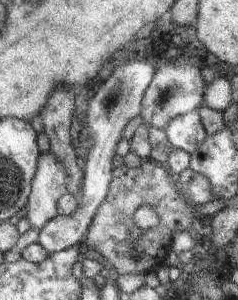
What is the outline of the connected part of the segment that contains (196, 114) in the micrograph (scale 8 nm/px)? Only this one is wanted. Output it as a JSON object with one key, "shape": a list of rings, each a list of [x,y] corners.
{"shape":[[[200,107],[172,119],[165,132],[172,148],[182,149],[189,154],[197,152],[208,135],[201,121]]]}

